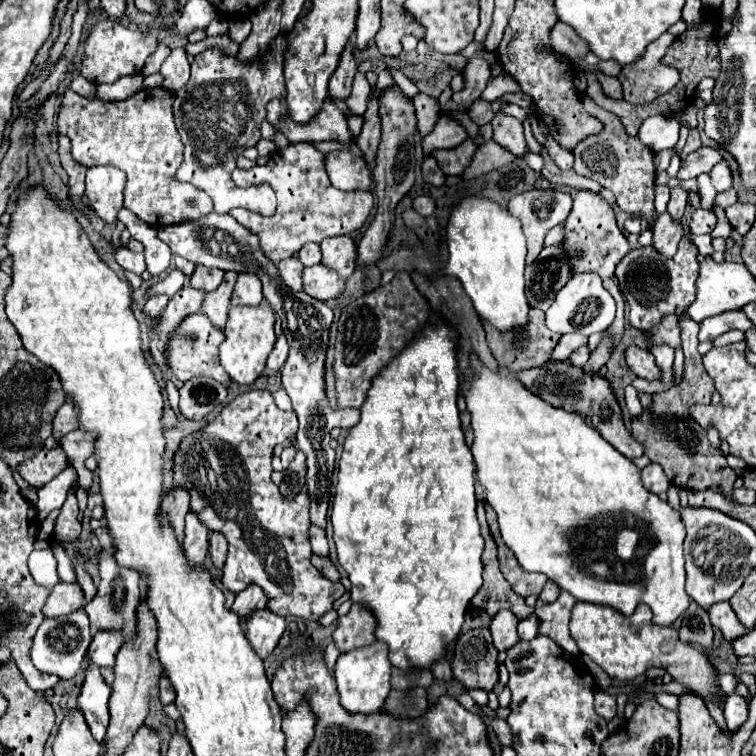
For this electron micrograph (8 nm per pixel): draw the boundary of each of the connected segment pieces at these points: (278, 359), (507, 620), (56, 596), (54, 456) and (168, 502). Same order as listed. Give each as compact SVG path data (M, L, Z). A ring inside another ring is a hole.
M280 335L276 345L274 345L274 349L272 349L272 353L270 353L270 357L268 357L268 365L266 367L278 373L284 367L284 363L286 363L286 355L288 355L288 343L286 343L284 335Z
M498 611L498 615L490 621L490 633L494 639L494 647L498 651L508 651L520 641L516 633L516 625L518 625L518 617L512 615L512 611Z
M58 583L44 605L44 617L68 615L84 607L84 593L78 583Z
M60 445L52 449L42 449L32 457L24 467L20 467L20 475L28 481L30 487L44 487L48 481L52 481L58 473L62 473L66 467L70 467L68 457Z
M172 485L162 501L162 507L164 511L170 513L170 519L172 519L172 525L176 529L176 535L178 539L182 541L184 539L184 517L190 509L190 493L184 485Z

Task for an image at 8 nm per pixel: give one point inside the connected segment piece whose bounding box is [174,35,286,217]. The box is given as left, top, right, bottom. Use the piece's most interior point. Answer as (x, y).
(218, 115)

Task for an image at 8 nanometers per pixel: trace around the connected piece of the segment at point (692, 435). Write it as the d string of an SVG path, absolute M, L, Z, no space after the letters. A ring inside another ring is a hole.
M686 315L682 319L682 349L686 355L682 381L668 391L658 391L652 395L652 407L644 407L644 411L634 417L632 437L644 447L644 455L650 461L662 465L666 477L672 485L684 487L690 491L718 491L726 497L726 501L736 503L730 491L734 489L734 481L738 475L728 467L724 453L714 449L706 437L706 431L692 419L690 407L694 405L710 405L710 395L714 391L714 383L704 371L702 357L698 355L698 323L692 323Z

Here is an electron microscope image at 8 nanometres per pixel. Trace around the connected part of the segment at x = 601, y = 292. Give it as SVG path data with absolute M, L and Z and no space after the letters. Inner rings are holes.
M586 271L586 273L578 273L574 275L554 297L554 303L550 305L550 309L546 311L546 325L550 331L566 335L566 333L582 333L586 337L590 337L592 333L606 333L614 321L614 311L616 311L616 303L612 299L612 295L604 289L600 275Z

